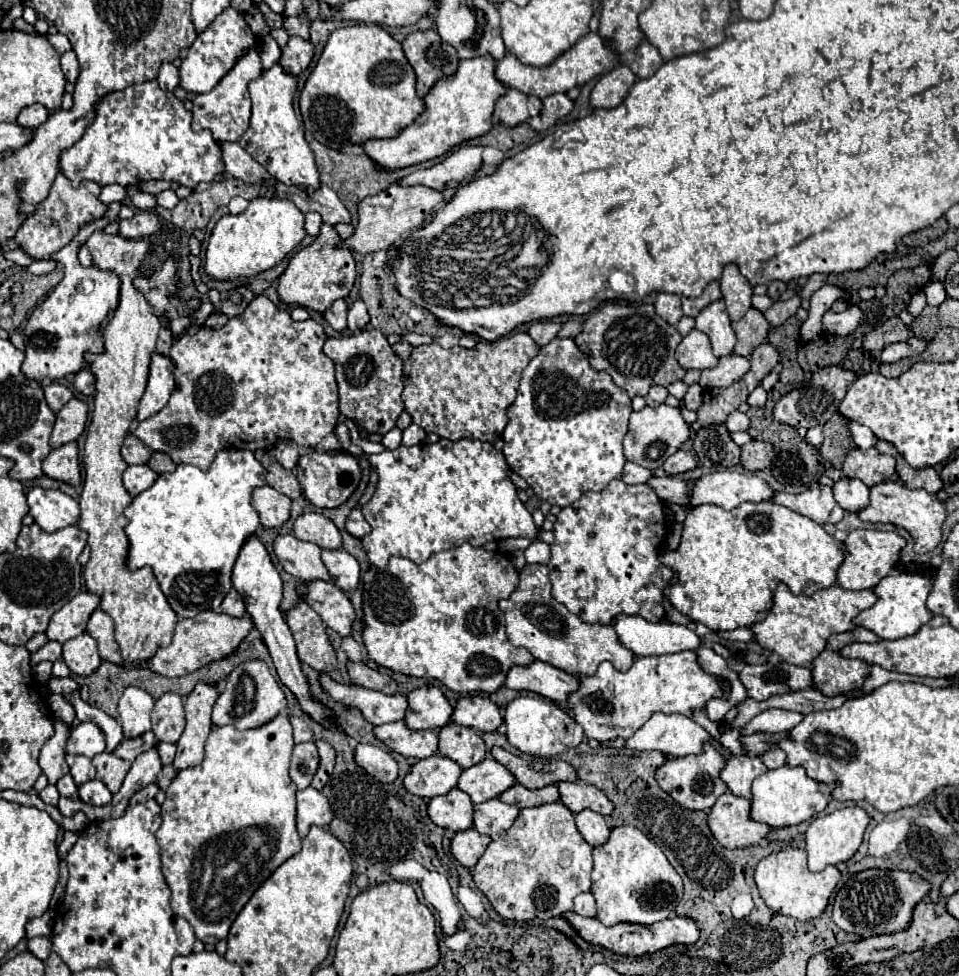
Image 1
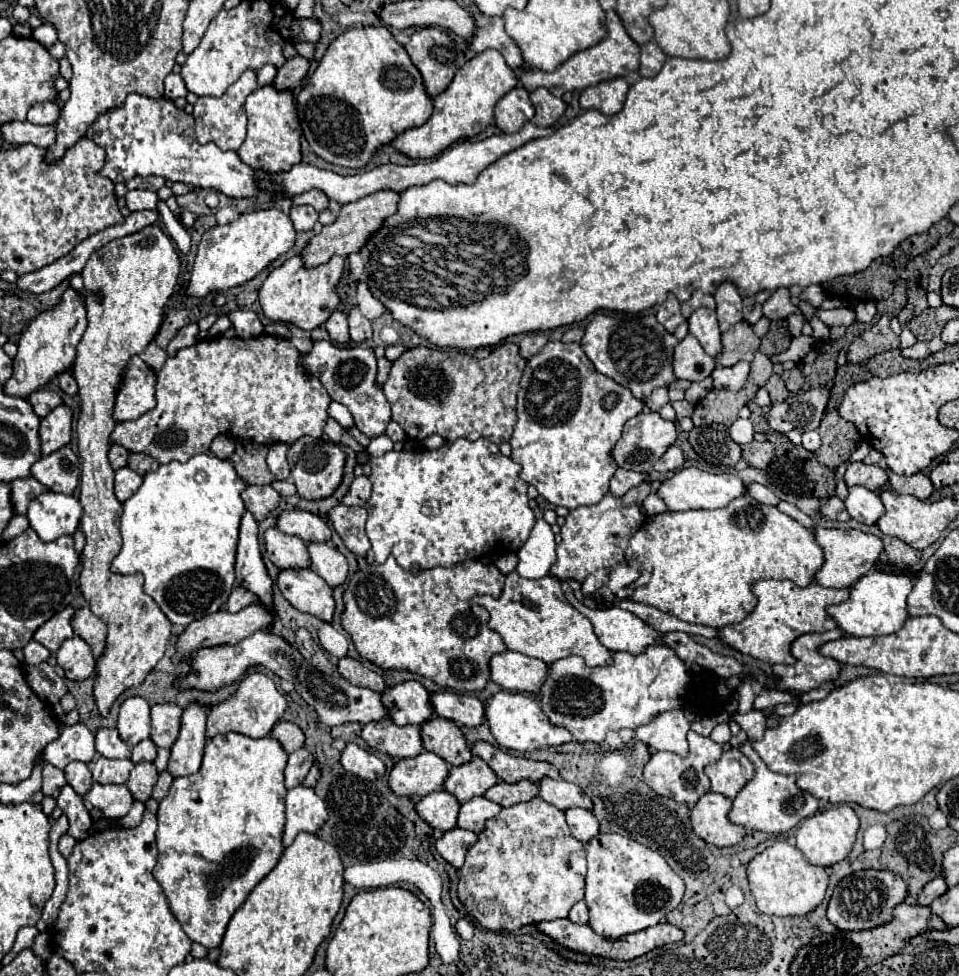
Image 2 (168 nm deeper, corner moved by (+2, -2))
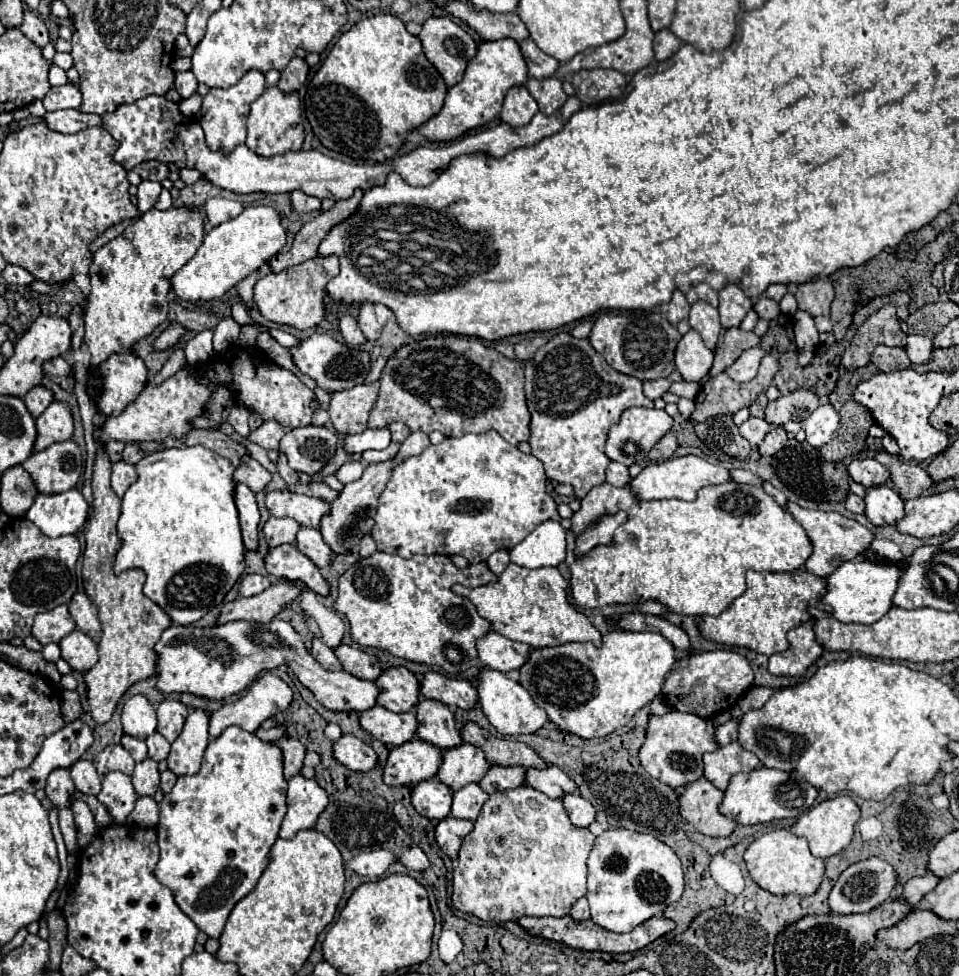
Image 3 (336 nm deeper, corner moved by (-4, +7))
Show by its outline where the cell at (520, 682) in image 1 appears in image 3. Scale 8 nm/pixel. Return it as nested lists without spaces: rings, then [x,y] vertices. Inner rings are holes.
[[[488,632],[486,636],[482,636],[476,642],[478,648],[478,658],[484,666],[500,670],[500,672],[510,672],[510,670],[518,670],[524,662],[526,656],[530,656],[532,648],[524,642],[514,642],[508,640],[506,636],[498,634],[498,632]]]

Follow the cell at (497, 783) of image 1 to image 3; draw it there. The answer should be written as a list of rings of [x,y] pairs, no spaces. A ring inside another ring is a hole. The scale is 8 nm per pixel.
[[[464,742],[462,746],[450,748],[444,752],[444,760],[438,770],[438,780],[448,784],[452,790],[458,790],[470,782],[482,780],[482,776],[488,770],[490,770],[490,764],[484,752]]]

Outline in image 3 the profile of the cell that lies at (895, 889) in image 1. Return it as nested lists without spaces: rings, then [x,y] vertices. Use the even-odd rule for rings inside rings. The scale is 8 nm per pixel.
[[[868,858],[862,862],[856,862],[852,866],[848,866],[838,882],[834,884],[828,904],[832,908],[834,914],[862,914],[862,912],[870,912],[874,908],[878,908],[882,902],[886,902],[892,894],[892,890],[898,886],[898,874],[894,872],[892,864],[886,864],[880,858]]]

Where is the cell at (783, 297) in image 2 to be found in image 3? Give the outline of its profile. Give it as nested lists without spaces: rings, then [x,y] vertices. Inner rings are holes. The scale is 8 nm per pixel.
[[[762,296],[754,304],[754,308],[756,308],[758,316],[764,318],[764,320],[772,320],[772,318],[776,318],[780,314],[780,304],[776,300],[772,300],[772,298],[766,298],[766,296]]]

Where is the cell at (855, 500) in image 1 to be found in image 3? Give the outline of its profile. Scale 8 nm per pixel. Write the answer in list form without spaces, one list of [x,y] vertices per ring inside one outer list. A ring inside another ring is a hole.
[[[888,486],[866,488],[866,516],[874,526],[896,524],[904,516],[904,502],[898,492]]]

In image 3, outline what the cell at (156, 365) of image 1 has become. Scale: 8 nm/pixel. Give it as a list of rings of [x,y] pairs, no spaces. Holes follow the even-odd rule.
[[[134,352],[112,354],[100,366],[100,372],[104,382],[102,390],[94,392],[90,386],[88,394],[104,416],[120,416],[126,404],[132,404],[148,384],[148,368]]]

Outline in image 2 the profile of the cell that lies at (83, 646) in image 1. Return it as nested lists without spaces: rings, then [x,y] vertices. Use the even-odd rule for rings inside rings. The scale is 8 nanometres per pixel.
[[[80,637],[66,639],[58,649],[56,657],[58,657],[58,665],[62,665],[66,677],[72,681],[84,681],[96,669],[96,659],[92,657],[88,643],[82,641]]]

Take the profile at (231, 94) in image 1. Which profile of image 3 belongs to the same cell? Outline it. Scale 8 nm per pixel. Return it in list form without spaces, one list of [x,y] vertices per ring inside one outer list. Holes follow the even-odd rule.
[[[248,70],[238,84],[230,88],[212,88],[202,102],[202,110],[198,114],[198,122],[206,134],[206,144],[210,150],[232,150],[234,146],[246,140],[246,118],[250,112],[250,104],[266,90],[264,74],[260,70]]]

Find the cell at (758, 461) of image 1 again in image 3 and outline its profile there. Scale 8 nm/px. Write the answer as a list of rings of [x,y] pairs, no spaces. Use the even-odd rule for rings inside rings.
[[[774,428],[774,430],[770,430],[768,434],[766,434],[766,438],[764,438],[764,442],[758,446],[758,452],[762,454],[762,456],[772,456],[774,452],[778,452],[782,446],[784,446],[784,442],[786,442],[786,432],[782,430],[782,428]]]

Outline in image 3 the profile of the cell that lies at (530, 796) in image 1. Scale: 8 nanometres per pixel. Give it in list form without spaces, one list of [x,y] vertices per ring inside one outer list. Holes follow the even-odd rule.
[[[492,766],[486,776],[480,780],[480,786],[484,792],[494,794],[496,790],[510,790],[520,788],[526,784],[526,768],[522,766]]]

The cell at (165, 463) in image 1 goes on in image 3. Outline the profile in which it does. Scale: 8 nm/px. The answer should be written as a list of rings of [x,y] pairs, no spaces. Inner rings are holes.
[[[126,444],[122,458],[128,464],[138,464],[138,460],[142,460],[142,456],[146,456],[146,452],[142,452],[142,448],[138,448],[138,444]]]

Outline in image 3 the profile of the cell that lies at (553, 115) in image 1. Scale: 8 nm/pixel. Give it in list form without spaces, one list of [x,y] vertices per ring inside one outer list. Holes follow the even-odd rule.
[[[552,76],[552,78],[544,78],[544,80],[536,80],[530,78],[526,82],[526,88],[530,90],[530,94],[534,96],[534,100],[540,106],[540,112],[550,116],[554,112],[558,112],[562,108],[562,104],[566,102],[566,92],[562,90],[562,82]]]

